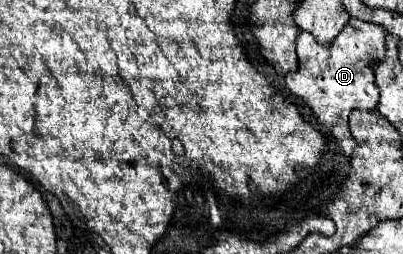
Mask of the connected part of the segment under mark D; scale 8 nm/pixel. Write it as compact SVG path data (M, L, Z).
M350 18L342 34L338 34L330 46L322 46L310 32L298 34L298 70L286 74L286 88L302 98L316 118L332 132L342 156L352 158L356 142L348 128L348 116L352 110L374 110L380 94L374 78L374 62L386 56L386 30L384 26Z

